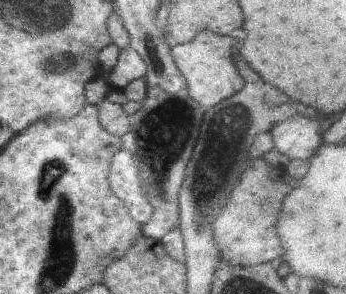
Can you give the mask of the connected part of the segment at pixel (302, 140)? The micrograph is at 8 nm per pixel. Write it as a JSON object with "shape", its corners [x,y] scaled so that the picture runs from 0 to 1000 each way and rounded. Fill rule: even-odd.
{"shape":[[[855,398],[855,418],[821,412],[786,439],[786,466],[815,527],[884,548],[931,493],[931,439],[913,405]]]}

